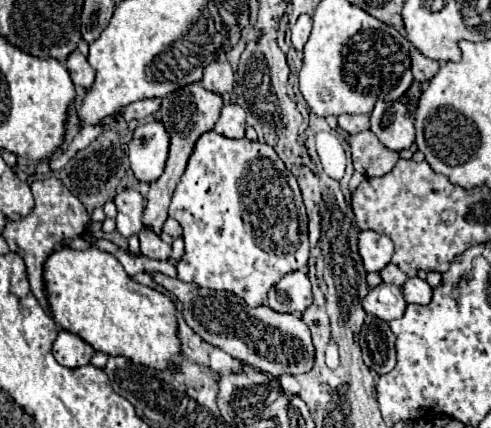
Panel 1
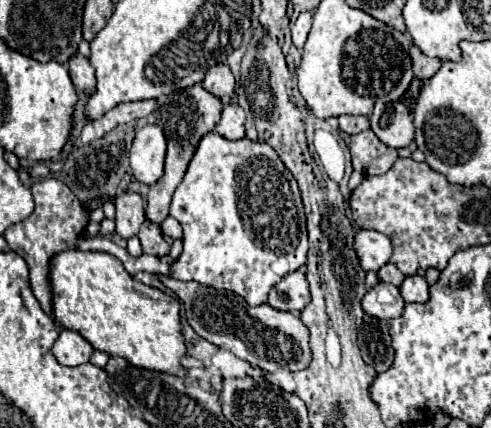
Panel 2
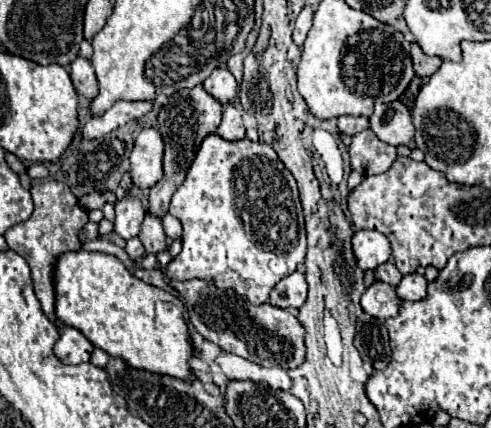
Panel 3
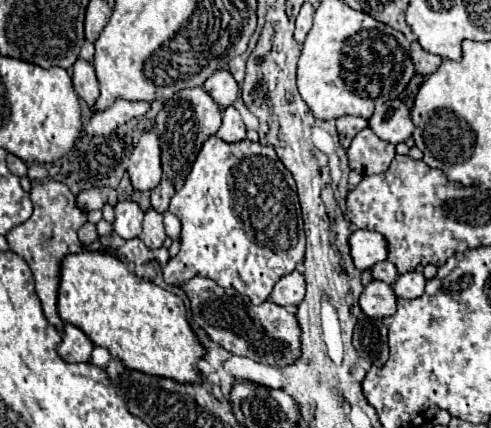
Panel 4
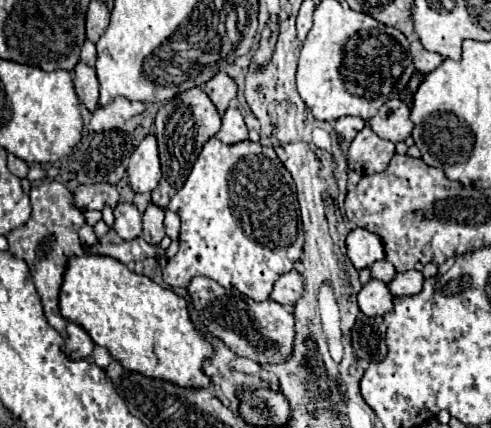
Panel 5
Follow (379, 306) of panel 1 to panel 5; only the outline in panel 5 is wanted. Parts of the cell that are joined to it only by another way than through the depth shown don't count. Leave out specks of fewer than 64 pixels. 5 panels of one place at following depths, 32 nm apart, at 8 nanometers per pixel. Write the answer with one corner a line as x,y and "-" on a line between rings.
370,280
358,294
358,306
366,316
384,316
394,310
394,296
388,284

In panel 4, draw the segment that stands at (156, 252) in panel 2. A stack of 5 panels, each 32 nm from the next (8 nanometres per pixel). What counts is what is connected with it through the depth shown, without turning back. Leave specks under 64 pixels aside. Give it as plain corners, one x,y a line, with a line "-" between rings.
152,208
146,212
144,216
144,224
142,224
142,234
140,240
150,248
150,250
158,250
162,248
166,234
164,234
164,226
162,226
162,216
158,212
152,212

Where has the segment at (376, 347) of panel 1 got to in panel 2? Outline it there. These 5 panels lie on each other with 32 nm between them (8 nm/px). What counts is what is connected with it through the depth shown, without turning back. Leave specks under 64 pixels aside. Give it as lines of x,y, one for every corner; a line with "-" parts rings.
364,316
364,322
358,328
358,346
364,362
376,372
386,372
394,364
392,336
386,320

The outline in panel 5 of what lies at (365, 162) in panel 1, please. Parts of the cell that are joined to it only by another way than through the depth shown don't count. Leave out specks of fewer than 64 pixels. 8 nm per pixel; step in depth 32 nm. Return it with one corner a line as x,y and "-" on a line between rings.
368,124
364,126
364,130
356,134
346,154
348,168
360,176
384,172
392,156
394,156
394,144
378,138

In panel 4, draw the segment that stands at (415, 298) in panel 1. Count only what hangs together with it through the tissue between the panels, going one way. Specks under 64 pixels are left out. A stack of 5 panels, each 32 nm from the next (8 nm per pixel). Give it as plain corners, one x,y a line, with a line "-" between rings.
408,272
408,274
400,274
400,280
392,286
398,298
420,298
424,294
424,286
426,286
426,278
418,272

